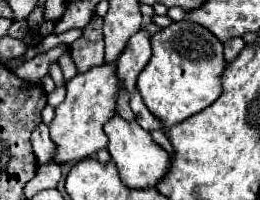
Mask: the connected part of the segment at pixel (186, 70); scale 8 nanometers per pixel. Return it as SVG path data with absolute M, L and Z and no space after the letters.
M191 20L173 22L171 26L159 30L151 38L153 56L143 68L137 80L137 90L143 96L145 106L163 124L163 134L177 122L205 110L221 94L221 74L227 66L223 56L223 44L207 32L201 24Z

